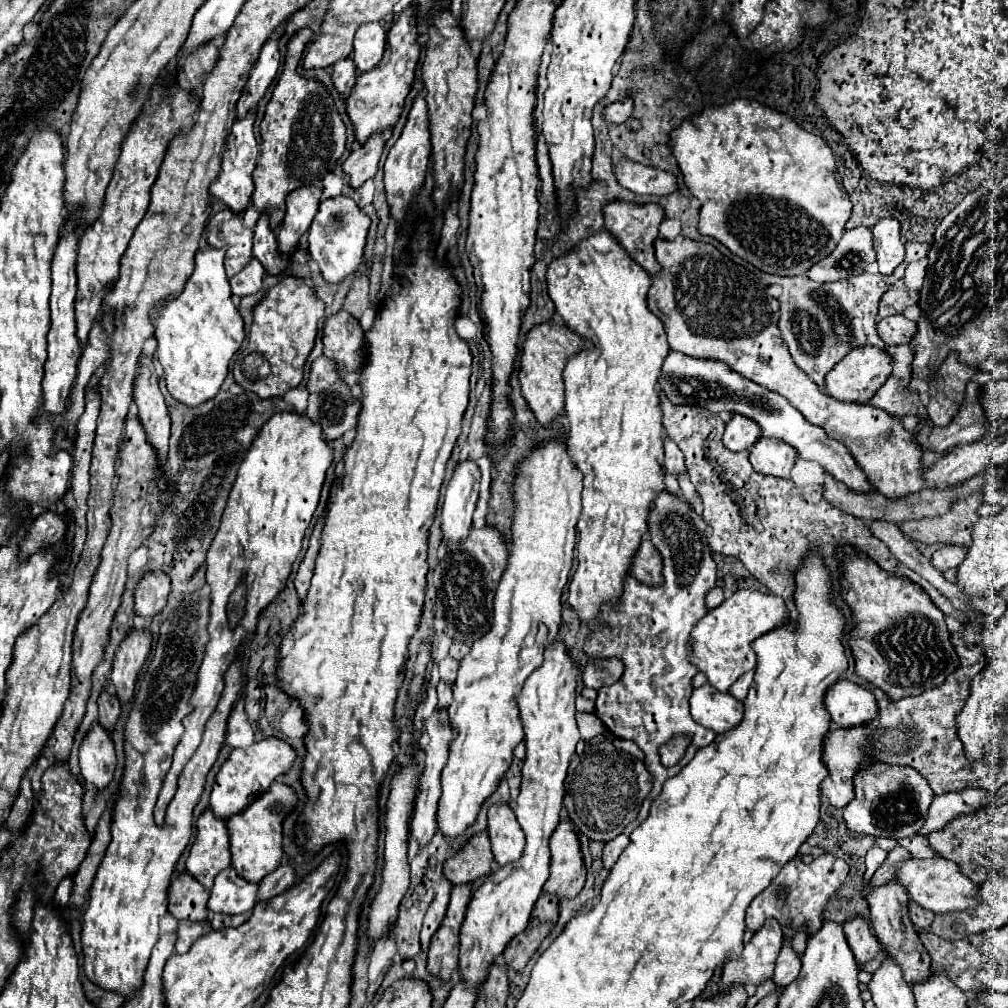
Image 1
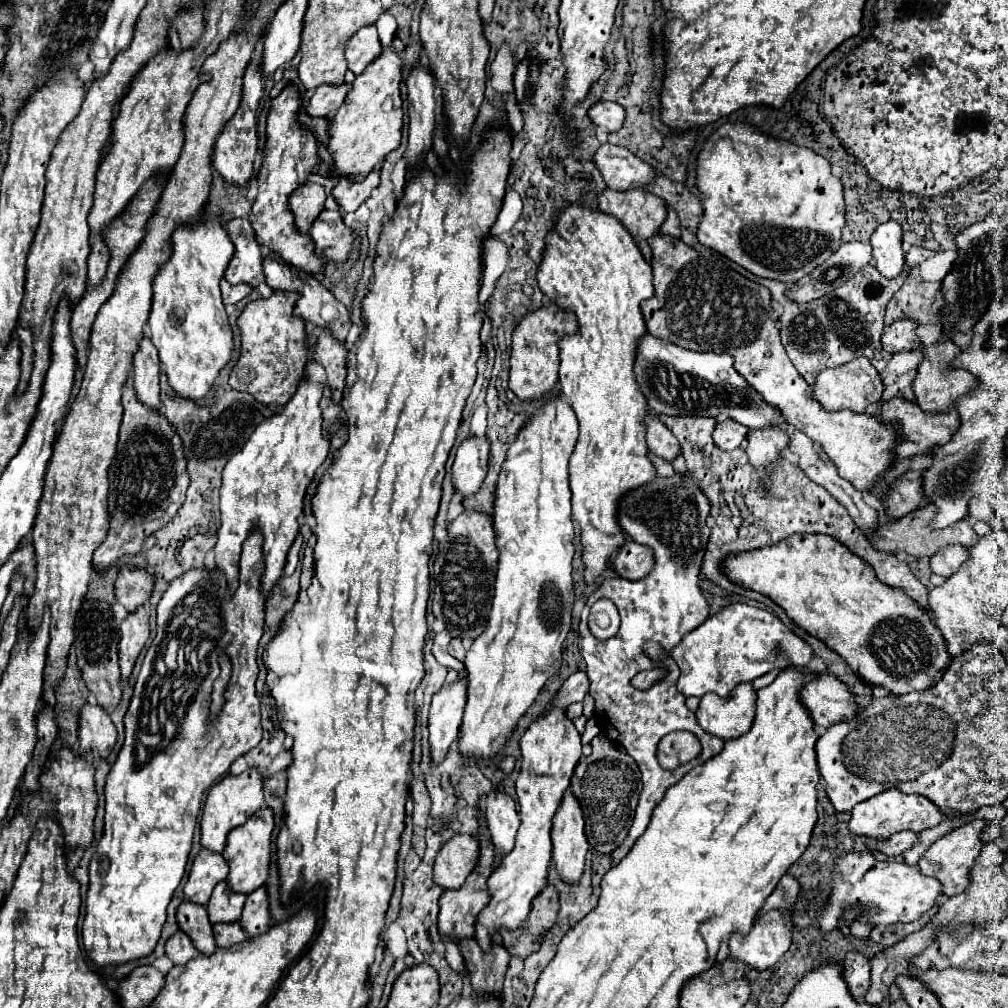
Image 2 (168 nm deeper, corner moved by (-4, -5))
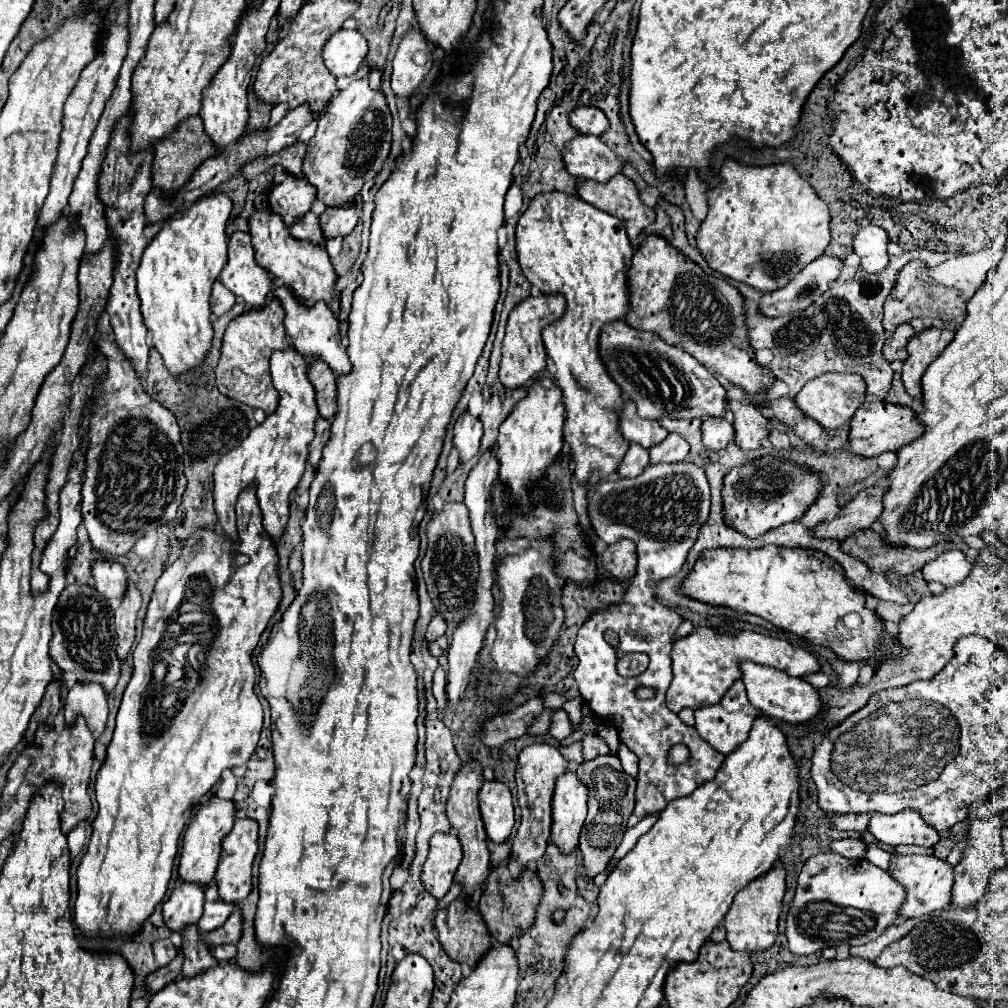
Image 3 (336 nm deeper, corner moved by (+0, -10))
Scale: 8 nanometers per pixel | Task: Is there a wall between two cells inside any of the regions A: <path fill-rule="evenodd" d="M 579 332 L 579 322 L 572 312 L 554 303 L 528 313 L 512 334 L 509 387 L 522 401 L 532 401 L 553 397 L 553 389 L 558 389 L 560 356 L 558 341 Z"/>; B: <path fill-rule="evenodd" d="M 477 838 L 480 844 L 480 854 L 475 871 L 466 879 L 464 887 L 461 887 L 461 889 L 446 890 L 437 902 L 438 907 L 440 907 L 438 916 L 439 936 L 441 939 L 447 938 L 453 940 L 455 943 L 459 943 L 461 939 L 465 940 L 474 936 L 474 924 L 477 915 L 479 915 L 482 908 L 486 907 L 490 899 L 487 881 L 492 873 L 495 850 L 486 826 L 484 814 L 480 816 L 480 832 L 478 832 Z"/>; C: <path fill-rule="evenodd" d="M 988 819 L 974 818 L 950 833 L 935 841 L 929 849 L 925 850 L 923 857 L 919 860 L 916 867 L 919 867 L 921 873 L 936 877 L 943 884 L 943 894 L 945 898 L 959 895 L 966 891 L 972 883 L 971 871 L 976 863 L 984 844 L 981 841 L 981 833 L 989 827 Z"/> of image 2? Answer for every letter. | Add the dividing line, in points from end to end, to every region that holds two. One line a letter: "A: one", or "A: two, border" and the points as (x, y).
A: one
B: one
C: one

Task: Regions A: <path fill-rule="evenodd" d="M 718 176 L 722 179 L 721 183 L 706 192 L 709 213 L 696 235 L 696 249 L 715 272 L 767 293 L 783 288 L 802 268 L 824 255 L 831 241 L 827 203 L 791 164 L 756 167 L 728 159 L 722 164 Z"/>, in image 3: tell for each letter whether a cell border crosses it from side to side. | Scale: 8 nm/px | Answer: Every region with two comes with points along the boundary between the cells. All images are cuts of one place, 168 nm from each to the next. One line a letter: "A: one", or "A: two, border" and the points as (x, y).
A: one

